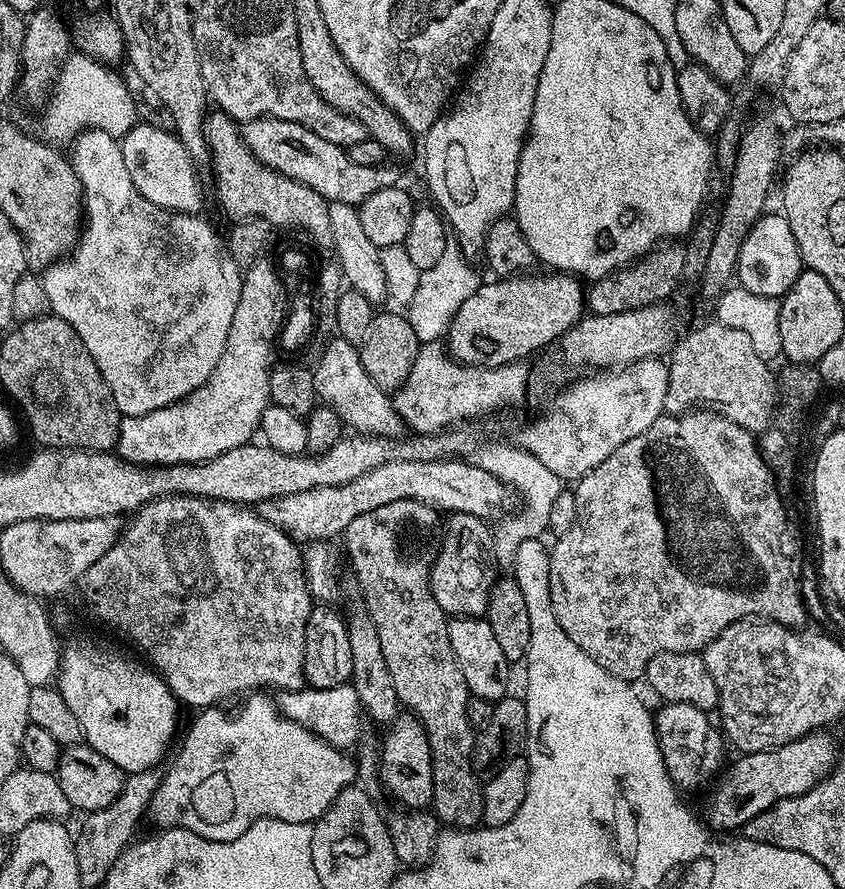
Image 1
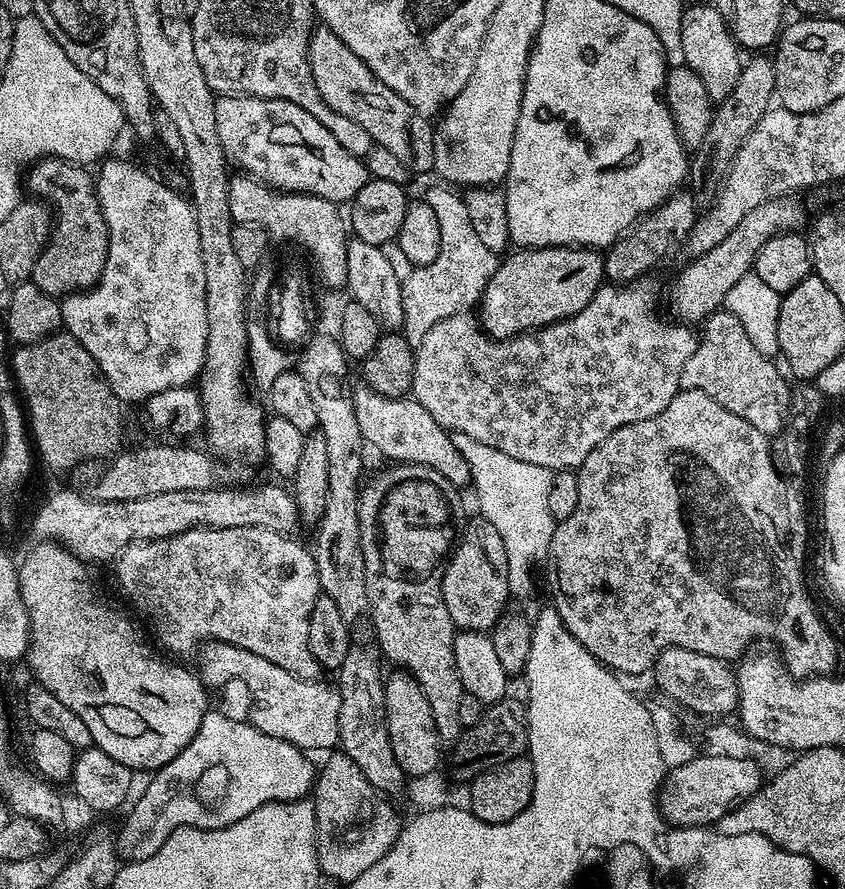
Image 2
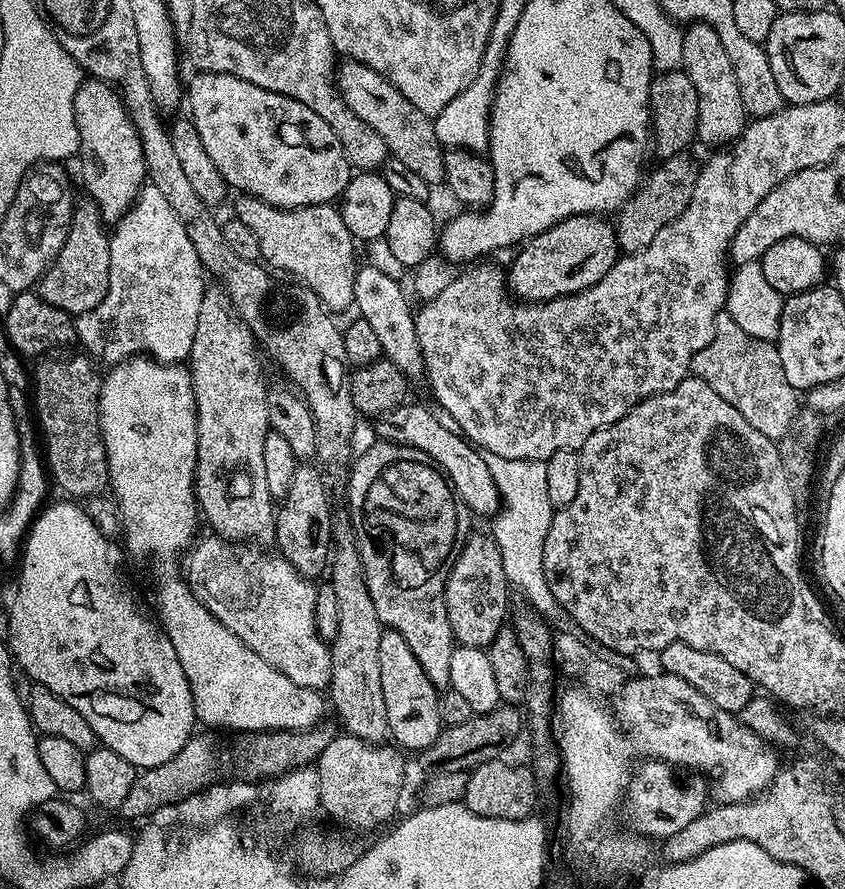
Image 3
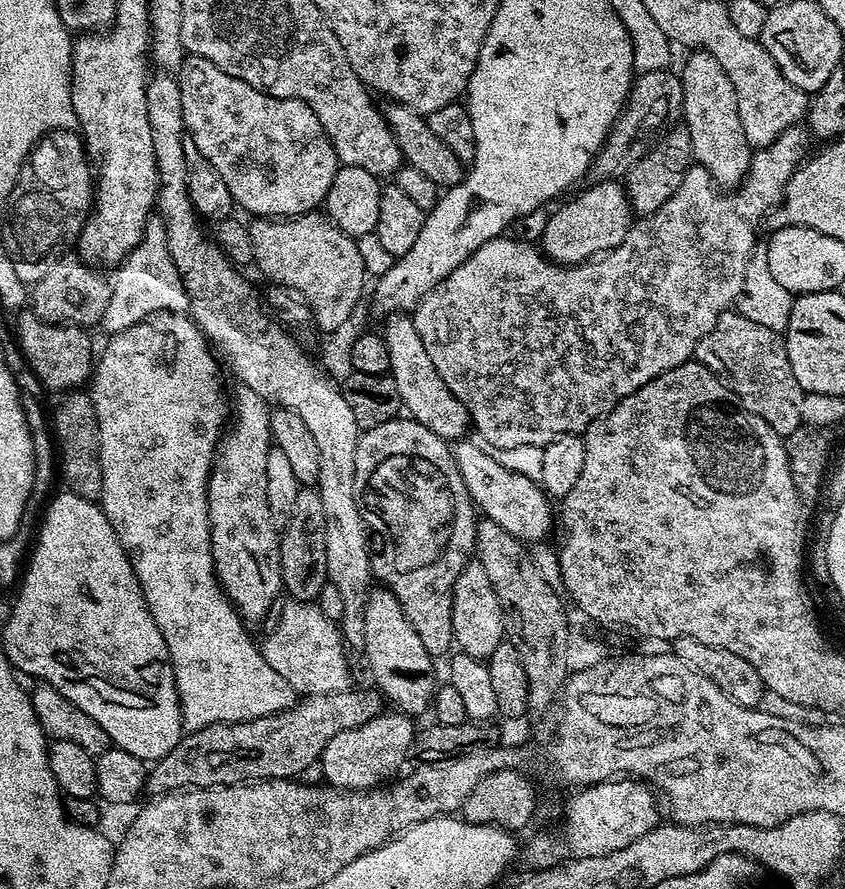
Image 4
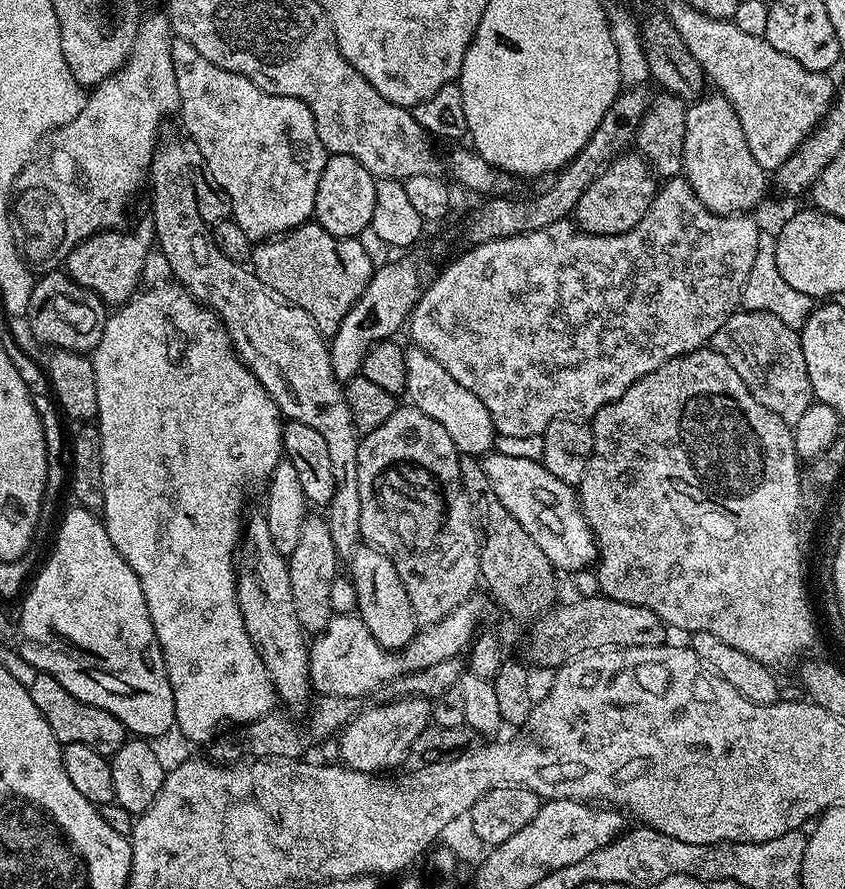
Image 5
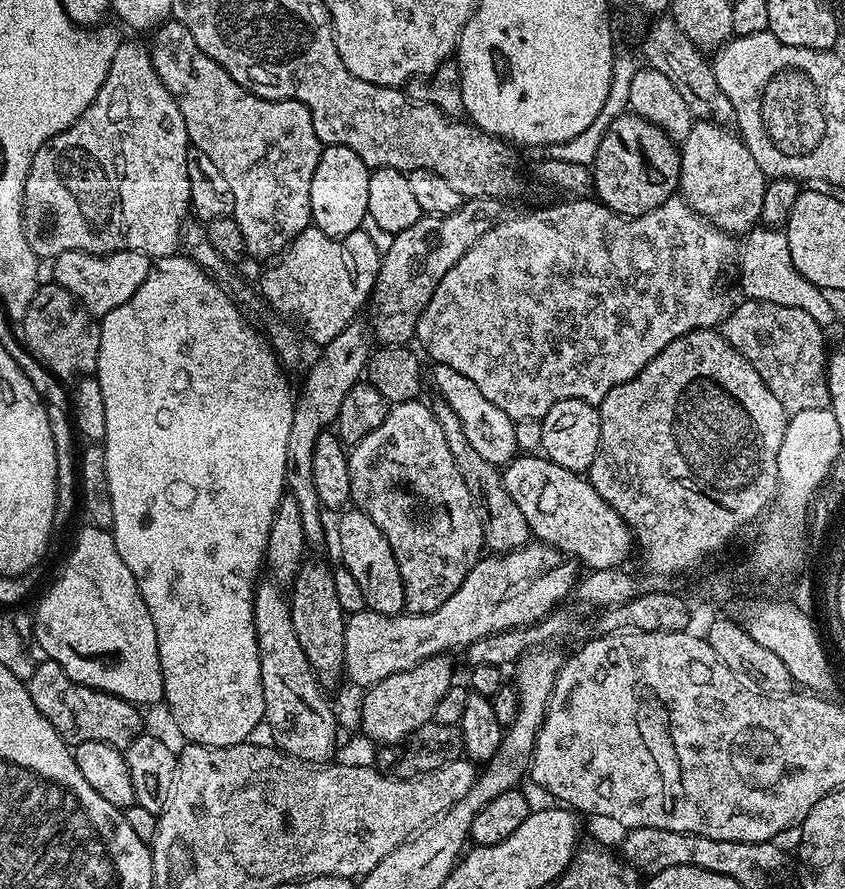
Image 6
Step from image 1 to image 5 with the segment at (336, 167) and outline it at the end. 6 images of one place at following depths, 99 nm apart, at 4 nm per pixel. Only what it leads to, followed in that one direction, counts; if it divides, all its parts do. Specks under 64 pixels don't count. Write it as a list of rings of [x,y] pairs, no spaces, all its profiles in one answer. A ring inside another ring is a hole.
[[[173,39],[172,57],[174,58],[174,78],[178,78],[178,90],[180,91],[178,120],[184,123],[184,128],[188,131],[186,133],[187,139],[192,140],[194,146],[198,146],[198,150],[202,150],[202,158],[206,162],[208,173],[215,180],[218,180],[226,190],[226,194],[232,203],[232,219],[238,222],[238,226],[242,226],[243,232],[254,242],[271,240],[300,227],[302,224],[309,223],[314,216],[314,198],[318,194],[318,178],[322,178],[322,170],[329,157],[329,153],[325,152],[322,142],[318,138],[318,130],[310,106],[306,106],[306,102],[302,102],[298,98],[286,98],[285,96],[270,94],[266,90],[254,86],[254,82],[250,82],[250,78],[239,76],[230,70],[222,70],[222,66],[214,66],[214,62],[202,58],[202,54],[198,54],[198,50],[194,50],[194,46],[190,46],[190,42],[185,40]]]

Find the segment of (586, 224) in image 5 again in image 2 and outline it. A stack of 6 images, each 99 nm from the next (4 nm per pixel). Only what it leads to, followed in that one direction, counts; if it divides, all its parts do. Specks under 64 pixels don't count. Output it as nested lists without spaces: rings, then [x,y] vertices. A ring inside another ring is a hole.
[[[558,246],[509,251],[479,298],[481,328],[492,339],[508,339],[572,317],[594,298],[605,280],[604,258],[595,248]]]

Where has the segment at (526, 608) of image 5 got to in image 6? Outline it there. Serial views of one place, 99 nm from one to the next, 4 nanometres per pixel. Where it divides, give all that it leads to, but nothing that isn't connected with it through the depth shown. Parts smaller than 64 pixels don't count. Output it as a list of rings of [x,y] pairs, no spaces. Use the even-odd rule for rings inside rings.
[[[443,402],[437,404],[438,406],[435,405],[434,408],[436,417],[442,426],[442,434],[446,434],[446,446],[450,446],[450,454],[454,454],[454,466],[458,466],[458,474],[462,474],[462,482],[466,482],[466,490],[470,490],[472,504],[480,516],[485,545],[496,554],[524,547],[530,540],[528,523],[522,510],[518,510],[518,502],[514,502],[514,498],[510,498],[506,490],[501,469],[495,464],[486,462],[486,458],[482,458],[482,454],[477,454],[474,446],[470,446],[466,434],[463,433],[462,422],[454,410]]]

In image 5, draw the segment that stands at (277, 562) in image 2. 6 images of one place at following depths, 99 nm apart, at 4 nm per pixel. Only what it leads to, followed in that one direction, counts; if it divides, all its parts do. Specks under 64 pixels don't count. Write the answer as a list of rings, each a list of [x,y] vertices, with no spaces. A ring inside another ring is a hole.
[[[469,598],[462,602],[462,606],[446,614],[446,618],[436,624],[421,627],[402,650],[383,648],[372,637],[370,630],[366,630],[359,615],[333,614],[326,627],[315,633],[313,640],[316,641],[311,641],[308,649],[308,677],[313,689],[320,696],[345,696],[356,700],[360,696],[370,695],[375,688],[376,691],[383,689],[391,680],[408,672],[426,670],[426,666],[434,666],[434,662],[442,662],[442,658],[460,656],[471,645],[481,627],[480,615],[484,612],[484,604],[476,599]]]

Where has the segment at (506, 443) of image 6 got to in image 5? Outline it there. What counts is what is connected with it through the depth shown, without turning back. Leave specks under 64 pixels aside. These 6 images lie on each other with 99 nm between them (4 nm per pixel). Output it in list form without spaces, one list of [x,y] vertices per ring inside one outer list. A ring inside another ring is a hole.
[[[407,347],[404,357],[406,358],[404,392],[410,398],[409,403],[441,423],[461,455],[480,458],[493,451],[497,431],[486,406],[482,406],[482,398],[478,398],[478,394],[470,394],[470,390],[458,385],[438,362],[421,348]]]

